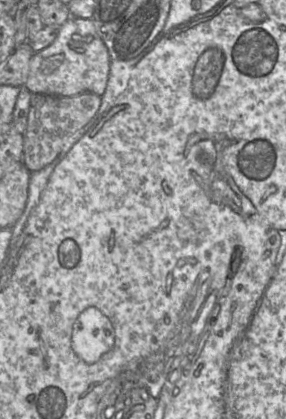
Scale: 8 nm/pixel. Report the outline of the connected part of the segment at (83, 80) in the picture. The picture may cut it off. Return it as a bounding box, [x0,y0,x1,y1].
[23,17,111,97]

